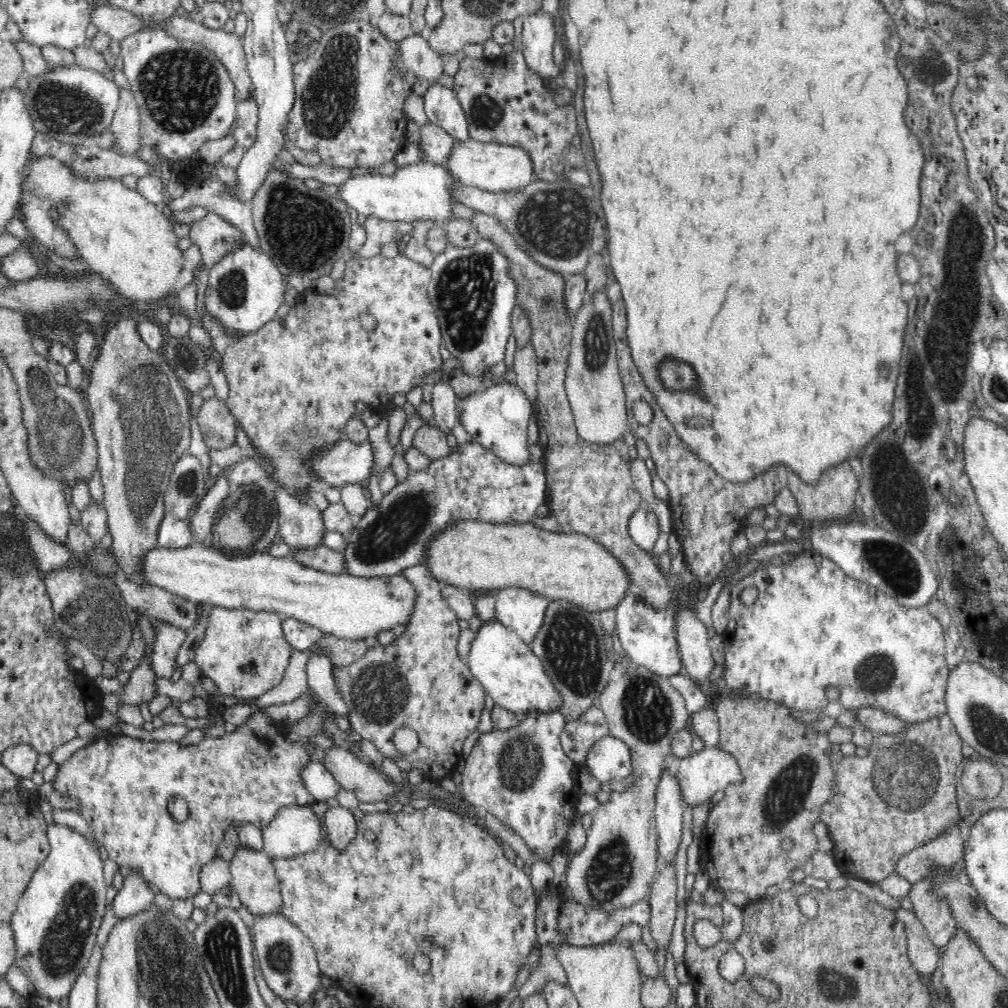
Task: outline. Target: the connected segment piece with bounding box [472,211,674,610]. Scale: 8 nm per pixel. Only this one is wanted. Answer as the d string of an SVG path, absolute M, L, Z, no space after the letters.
M476 211L472 223L485 240L494 242L511 261L510 277L517 288L517 305L527 313L532 329L531 342L537 356L537 400L535 417L539 426L539 444L543 450L544 472L548 490L546 504L551 516L556 517L562 534L578 533L597 540L615 557L627 572L631 582L630 592L642 599L654 610L662 610L673 600L671 581L658 568L652 552L642 550L627 531L630 516L642 508L640 493L631 478L628 446L623 439L608 444L586 442L577 433L573 414L564 388L567 358L572 334L572 317L566 309L564 288L566 277L542 267L540 263L523 253L518 242L493 216Z

